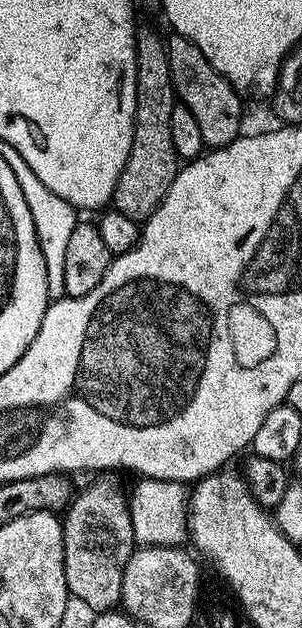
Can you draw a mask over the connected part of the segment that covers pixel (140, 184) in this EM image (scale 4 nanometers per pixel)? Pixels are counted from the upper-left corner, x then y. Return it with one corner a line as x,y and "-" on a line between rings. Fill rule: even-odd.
139,27
136,32
136,114
134,115
134,133
132,134
132,150
128,154
128,162
124,162
124,170
116,182
113,207
128,218
145,222
160,206
160,202
168,194
172,182
178,176
180,161
176,154
176,146
172,146
172,110
176,103
172,70
168,66
166,40
158,37
150,28

